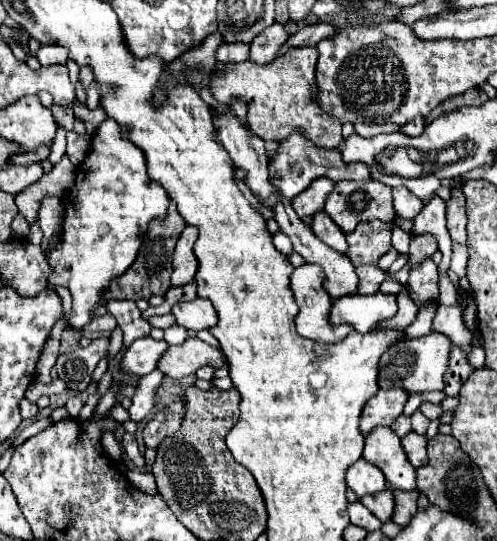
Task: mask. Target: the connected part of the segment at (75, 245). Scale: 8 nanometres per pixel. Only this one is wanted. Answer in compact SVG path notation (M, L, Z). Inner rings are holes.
M105 118L91 138L91 152L81 162L75 186L65 206L61 244L57 244L47 262L53 268L51 286L65 286L73 296L73 312L69 322L83 328L93 320L99 304L105 304L105 292L113 278L119 278L133 264L141 246L141 236L155 216L165 216L169 196L165 188L147 174L143 150L123 138L123 128Z

